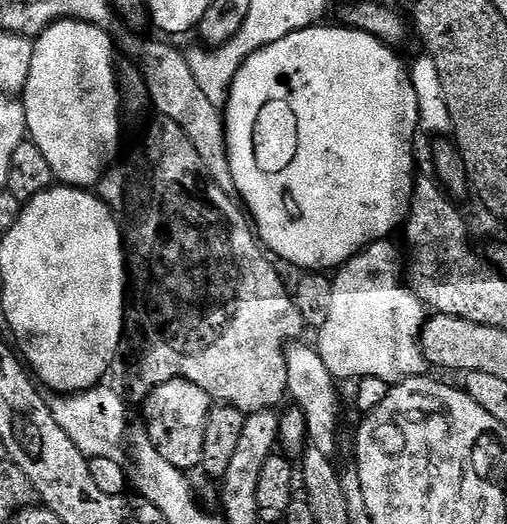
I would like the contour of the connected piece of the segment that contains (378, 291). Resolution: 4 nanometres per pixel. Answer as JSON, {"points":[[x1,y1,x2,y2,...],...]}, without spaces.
{"points":[[391,240,373,242,372,245,364,248,364,250,353,257,352,260,346,262,334,275,330,315,327,324,323,326,321,331,318,331,317,338,319,338,319,340,315,342,315,348,320,358,323,360,323,364,326,365,327,370,331,372,336,381,343,382,343,380,351,380,351,382,355,382,363,378,371,378,383,380,384,383,389,385,397,385,401,382,406,382,407,379,424,377,428,373,429,365,425,358,425,351,421,346,421,333,427,321,427,308,418,300,413,290,410,289,407,284,404,284,403,273,405,270,405,262,403,254,402,251,400,254,392,242]]}

